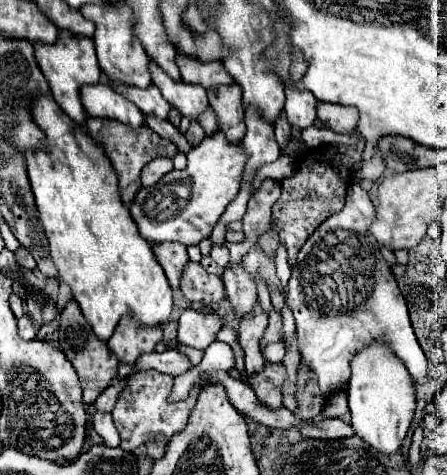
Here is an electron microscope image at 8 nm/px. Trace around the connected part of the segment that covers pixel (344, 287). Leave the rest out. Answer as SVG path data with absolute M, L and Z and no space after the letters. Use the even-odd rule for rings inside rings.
M352 184L346 196L346 204L340 212L330 216L322 226L314 230L314 234L306 240L304 248L298 254L296 266L292 268L290 278L290 290L288 290L288 306L294 312L296 328L298 328L298 346L302 358L310 364L312 376L318 378L318 384L322 388L322 394L328 396L336 388L344 386L350 378L350 360L356 352L360 352L364 346L372 344L374 340L386 338L392 346L392 350L398 354L398 358L406 364L410 370L414 384L418 386L424 378L428 378L428 364L424 358L424 352L414 336L406 300L396 284L396 278L386 264L386 260L380 254L378 242L370 236L368 226L376 220L374 204L358 184Z

